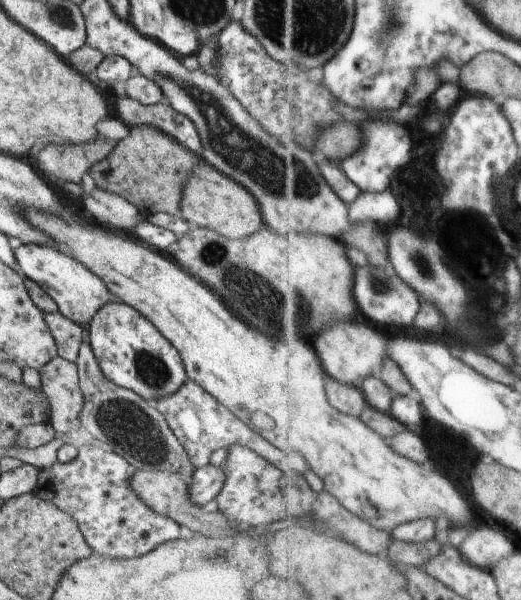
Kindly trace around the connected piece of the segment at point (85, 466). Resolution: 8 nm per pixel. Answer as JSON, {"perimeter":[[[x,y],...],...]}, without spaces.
{"perimeter":[[[80,445],[77,447],[76,458],[72,462],[60,464],[56,461],[50,468],[37,470],[36,484],[32,486],[32,493],[40,500],[55,504],[58,510],[67,512],[76,520],[78,528],[90,547],[90,550],[104,558],[133,559],[146,552],[150,552],[154,546],[168,540],[179,538],[177,524],[168,517],[151,511],[142,500],[132,492],[130,478],[135,469],[127,461],[119,450],[109,450],[106,447],[96,445]]]}

